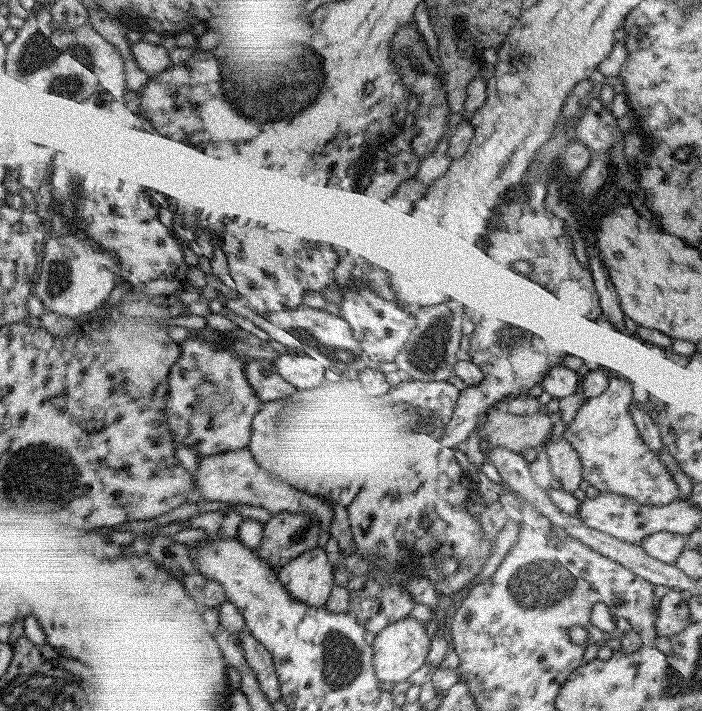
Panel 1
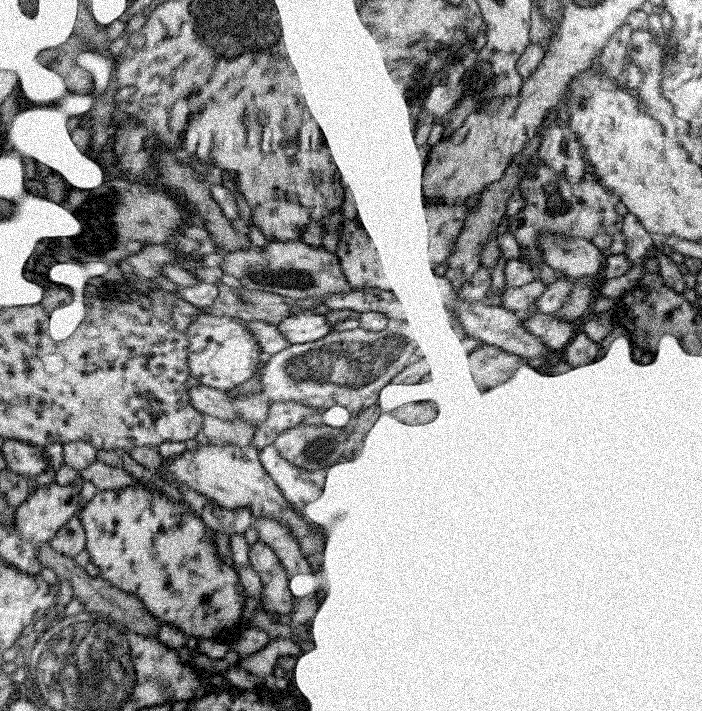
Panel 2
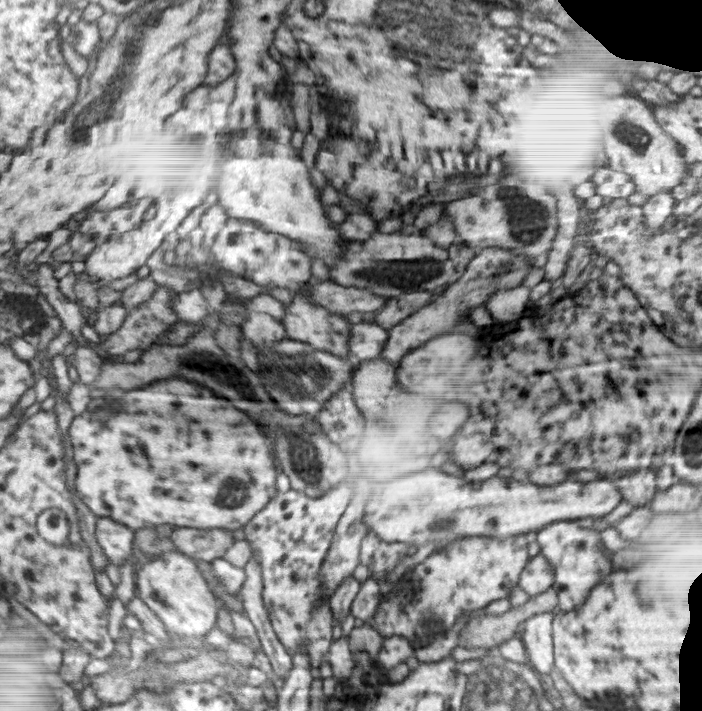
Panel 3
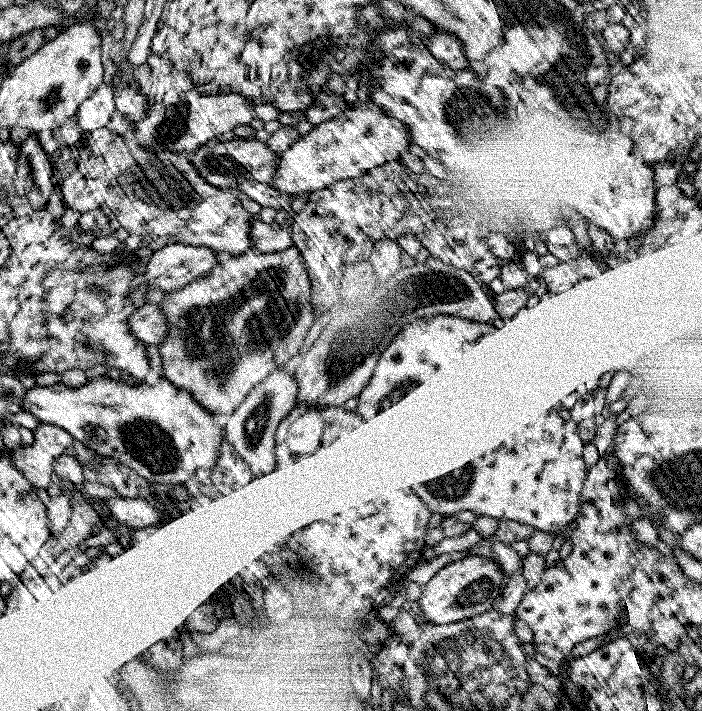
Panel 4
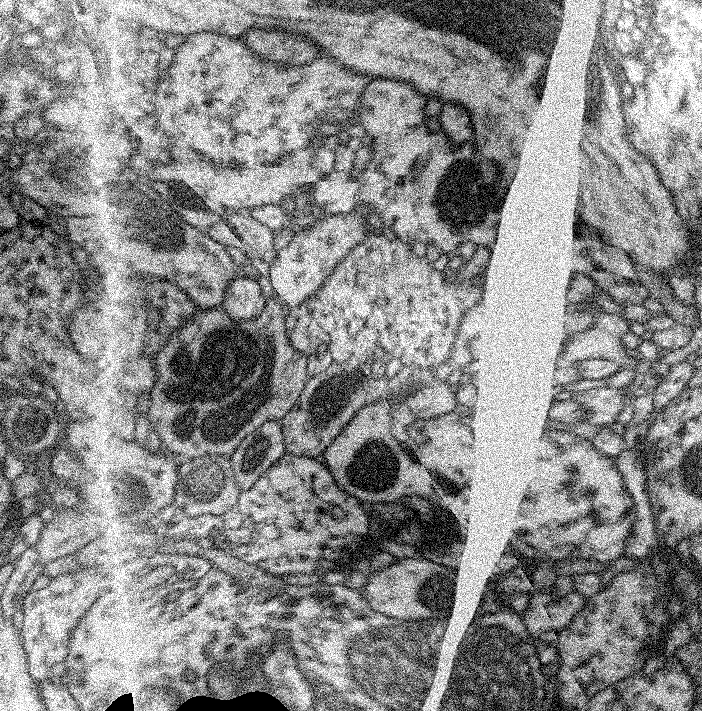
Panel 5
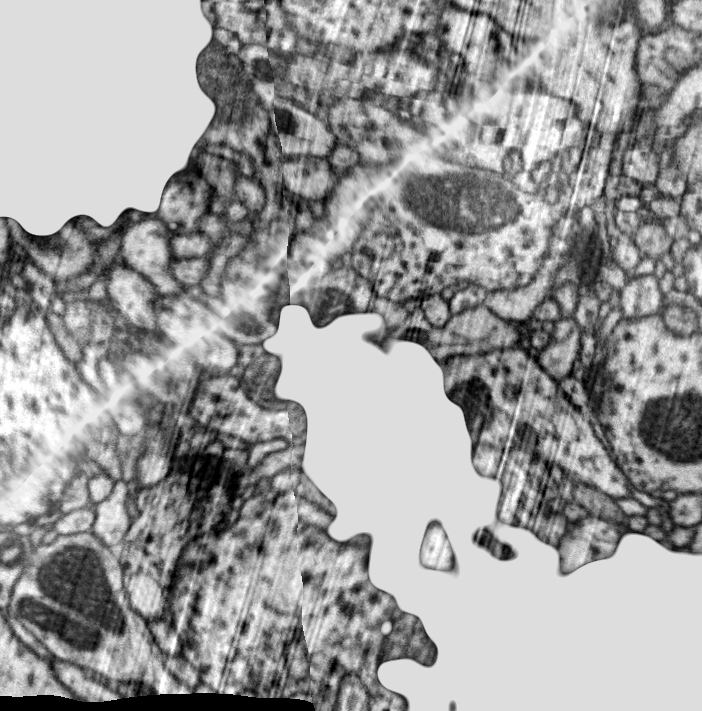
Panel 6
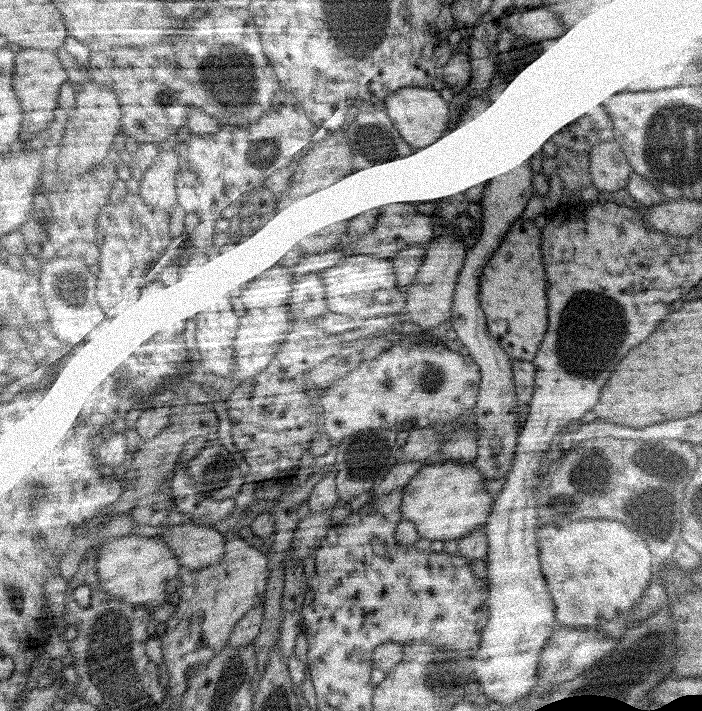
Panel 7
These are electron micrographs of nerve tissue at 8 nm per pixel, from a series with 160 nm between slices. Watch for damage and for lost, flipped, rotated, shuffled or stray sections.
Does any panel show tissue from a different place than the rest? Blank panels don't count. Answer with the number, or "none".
7

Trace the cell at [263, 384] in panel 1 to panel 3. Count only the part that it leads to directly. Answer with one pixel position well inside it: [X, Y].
[485, 274]

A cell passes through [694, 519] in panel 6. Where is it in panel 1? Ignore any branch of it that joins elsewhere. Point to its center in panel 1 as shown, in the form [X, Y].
[666, 547]

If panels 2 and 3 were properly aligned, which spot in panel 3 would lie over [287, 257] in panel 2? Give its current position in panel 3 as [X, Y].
[372, 251]

